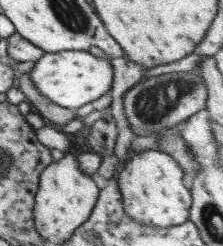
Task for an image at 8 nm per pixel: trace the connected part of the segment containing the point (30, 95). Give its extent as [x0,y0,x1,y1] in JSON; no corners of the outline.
[17,73,76,126]

